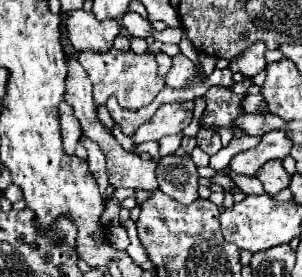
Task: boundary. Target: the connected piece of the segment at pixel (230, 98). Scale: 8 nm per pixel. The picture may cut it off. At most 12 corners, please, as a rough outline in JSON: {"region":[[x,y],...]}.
{"region":[[211,86],[203,96],[207,108],[201,128],[229,128],[237,138],[245,132],[233,124],[245,114],[247,94]]}

